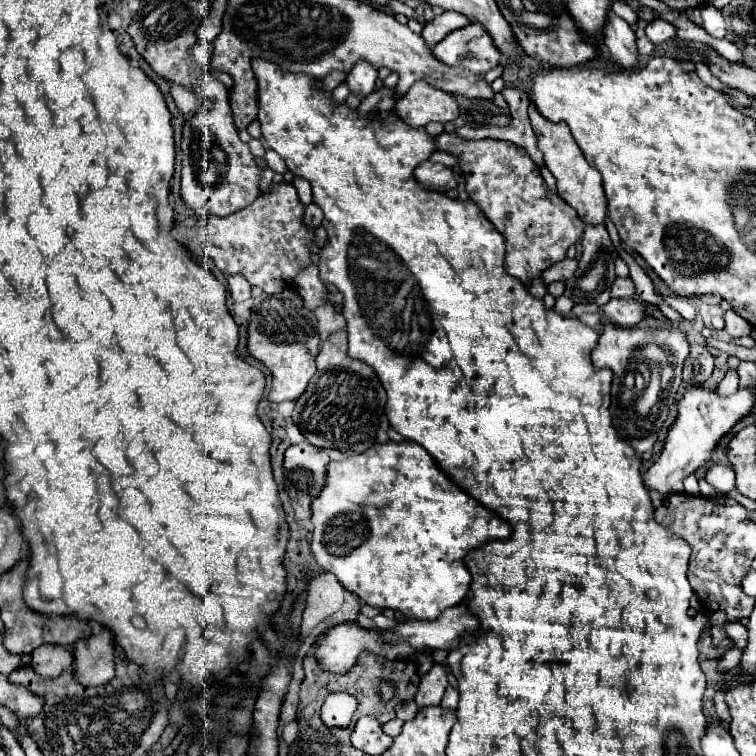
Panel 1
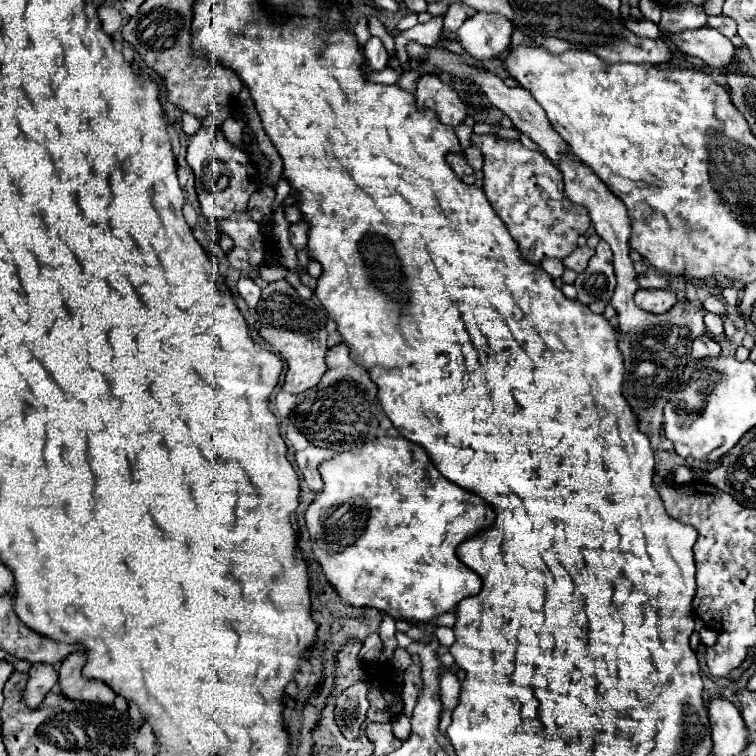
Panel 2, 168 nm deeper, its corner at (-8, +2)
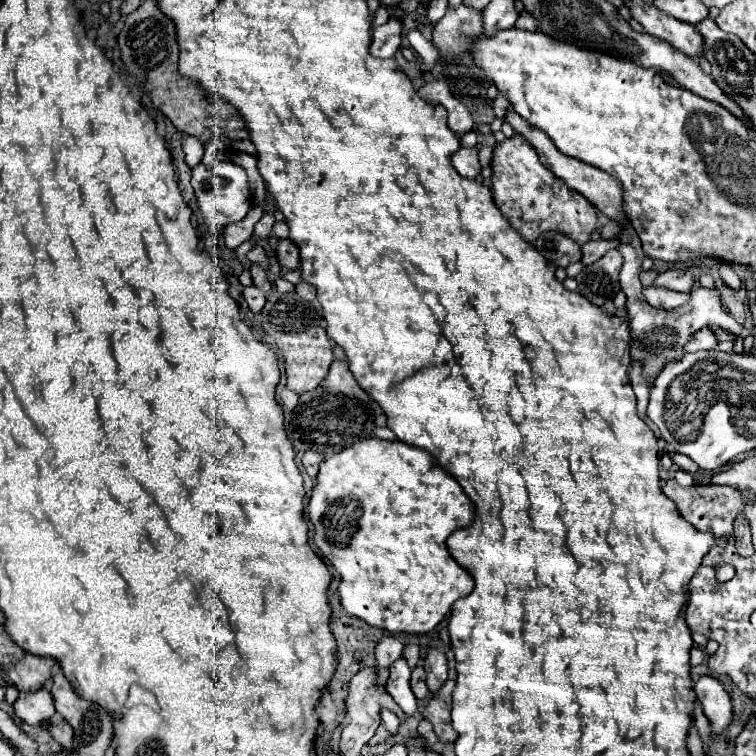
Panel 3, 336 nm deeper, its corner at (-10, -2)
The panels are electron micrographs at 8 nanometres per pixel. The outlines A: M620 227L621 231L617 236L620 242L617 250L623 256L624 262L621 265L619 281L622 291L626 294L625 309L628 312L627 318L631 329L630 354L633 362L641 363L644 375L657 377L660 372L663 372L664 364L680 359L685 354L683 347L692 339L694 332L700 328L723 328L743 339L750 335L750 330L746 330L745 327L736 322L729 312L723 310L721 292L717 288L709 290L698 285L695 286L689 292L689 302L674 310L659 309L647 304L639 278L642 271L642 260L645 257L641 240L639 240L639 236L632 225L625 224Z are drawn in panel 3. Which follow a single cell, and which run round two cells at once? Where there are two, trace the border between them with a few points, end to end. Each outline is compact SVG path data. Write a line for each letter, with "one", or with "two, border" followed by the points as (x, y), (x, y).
A: one

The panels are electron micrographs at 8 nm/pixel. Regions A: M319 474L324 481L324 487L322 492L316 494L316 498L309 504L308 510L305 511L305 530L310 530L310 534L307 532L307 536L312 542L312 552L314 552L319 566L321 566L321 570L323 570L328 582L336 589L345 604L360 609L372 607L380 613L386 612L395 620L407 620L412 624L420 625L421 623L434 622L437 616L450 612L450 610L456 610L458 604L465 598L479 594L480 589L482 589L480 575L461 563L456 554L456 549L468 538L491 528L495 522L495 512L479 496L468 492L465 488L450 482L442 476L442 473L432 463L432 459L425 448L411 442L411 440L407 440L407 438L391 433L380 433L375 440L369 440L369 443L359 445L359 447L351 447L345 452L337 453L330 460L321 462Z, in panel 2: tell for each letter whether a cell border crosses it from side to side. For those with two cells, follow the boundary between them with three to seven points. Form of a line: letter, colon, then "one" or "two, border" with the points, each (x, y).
A: one

